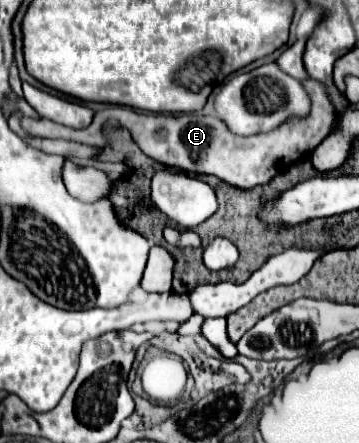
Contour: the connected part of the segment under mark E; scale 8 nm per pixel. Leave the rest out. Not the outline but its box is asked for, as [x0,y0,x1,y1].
[21,80,339,188]

